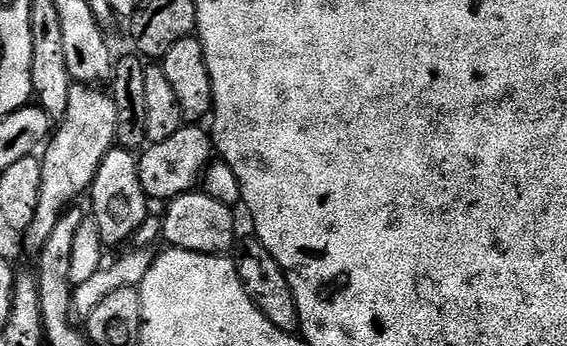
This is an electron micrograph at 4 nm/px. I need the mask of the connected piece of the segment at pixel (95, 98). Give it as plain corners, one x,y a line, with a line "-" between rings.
72,83
69,106
41,152
41,198
37,202
37,215
21,236
24,246
32,254
42,251
64,212
78,201
75,199
90,193
91,183
97,178
97,170
101,170
105,154
116,147
116,134
117,106
110,91
93,84

